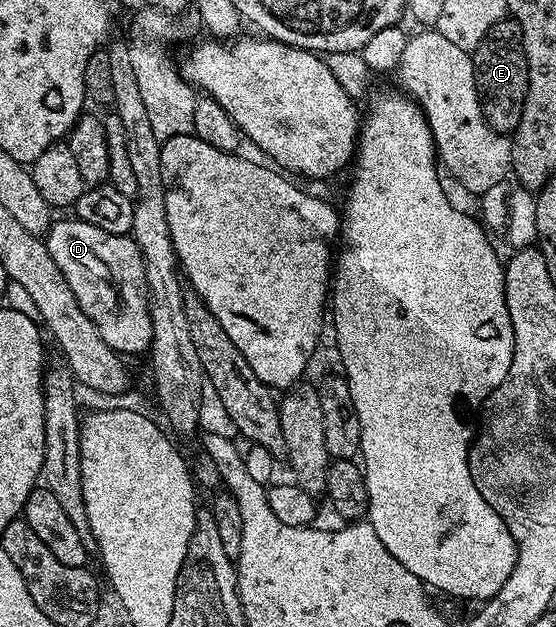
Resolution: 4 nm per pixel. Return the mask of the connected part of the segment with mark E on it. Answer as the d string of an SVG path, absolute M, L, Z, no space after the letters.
M501 21L494 23L494 27L486 31L486 39L478 43L471 56L477 97L486 124L498 133L513 129L516 117L519 117L520 101L524 99L524 57L520 57L520 32L516 32L515 37L508 37L508 45L504 45L504 24Z

